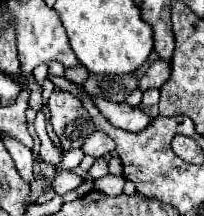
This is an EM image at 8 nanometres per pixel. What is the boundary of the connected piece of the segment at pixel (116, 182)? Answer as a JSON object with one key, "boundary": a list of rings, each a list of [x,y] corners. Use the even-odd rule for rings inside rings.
{"boundary":[[[106,174],[104,178],[94,180],[94,186],[96,186],[96,190],[100,190],[100,192],[104,192],[108,196],[118,196],[118,194],[122,194],[124,178],[122,176],[110,176],[110,174]]]}

